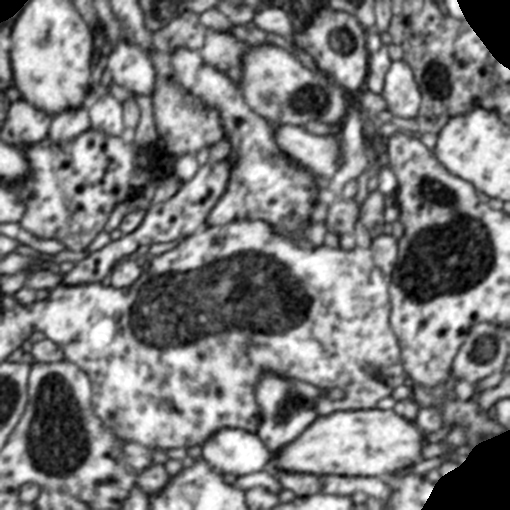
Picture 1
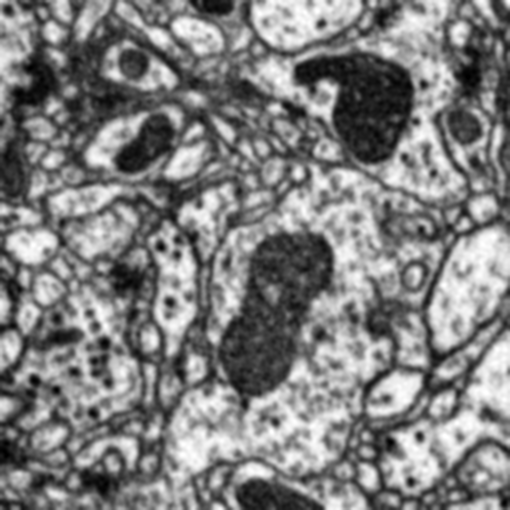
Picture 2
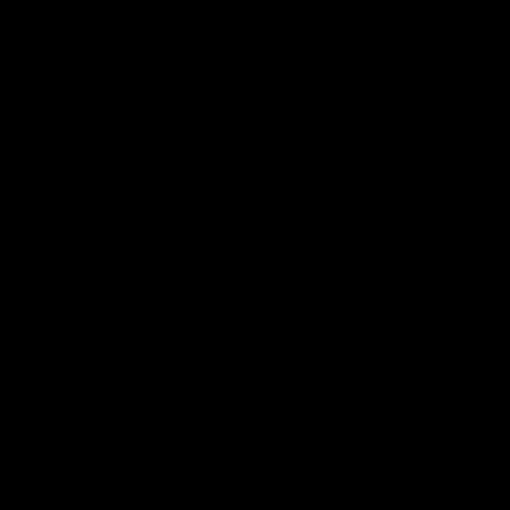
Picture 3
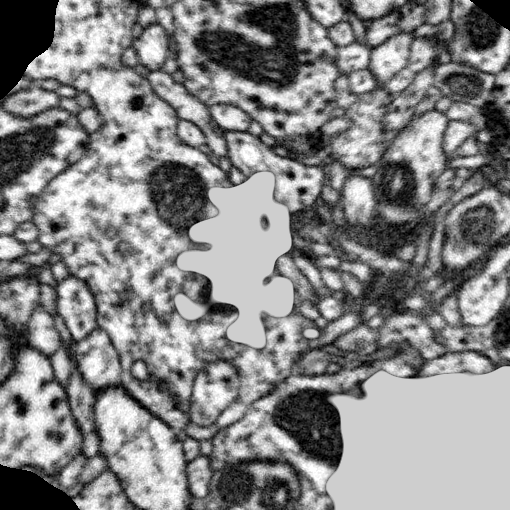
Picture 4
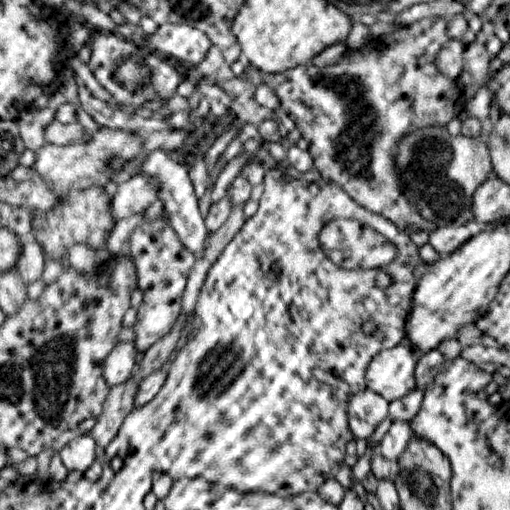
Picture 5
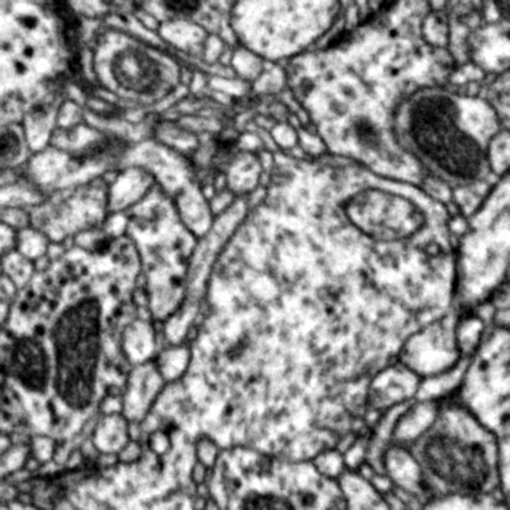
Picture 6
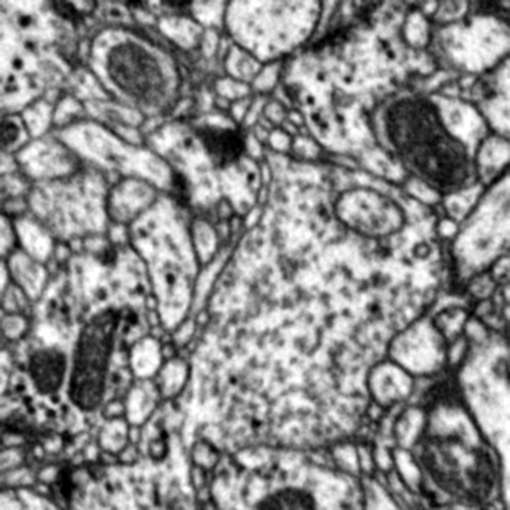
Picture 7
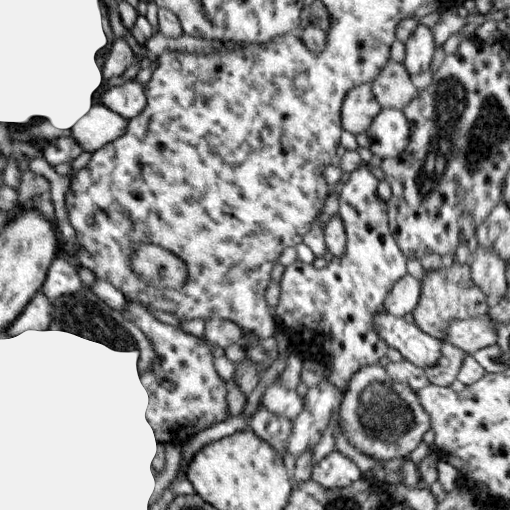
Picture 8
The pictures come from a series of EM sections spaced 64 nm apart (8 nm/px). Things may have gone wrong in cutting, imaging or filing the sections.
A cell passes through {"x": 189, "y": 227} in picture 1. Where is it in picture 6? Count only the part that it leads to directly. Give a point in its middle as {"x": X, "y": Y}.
{"x": 167, "y": 245}

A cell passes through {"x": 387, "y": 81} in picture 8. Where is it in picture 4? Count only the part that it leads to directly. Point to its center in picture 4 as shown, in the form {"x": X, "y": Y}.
{"x": 187, "y": 109}

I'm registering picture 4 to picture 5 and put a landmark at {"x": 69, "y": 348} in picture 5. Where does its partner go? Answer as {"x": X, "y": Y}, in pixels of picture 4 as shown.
{"x": 277, "y": 87}

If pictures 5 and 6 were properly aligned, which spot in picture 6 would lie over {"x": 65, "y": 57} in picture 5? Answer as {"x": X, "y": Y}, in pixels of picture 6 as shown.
{"x": 74, "y": 53}

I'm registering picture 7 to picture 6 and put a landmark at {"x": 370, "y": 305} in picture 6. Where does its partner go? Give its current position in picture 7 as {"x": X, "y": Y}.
{"x": 354, "y": 303}

